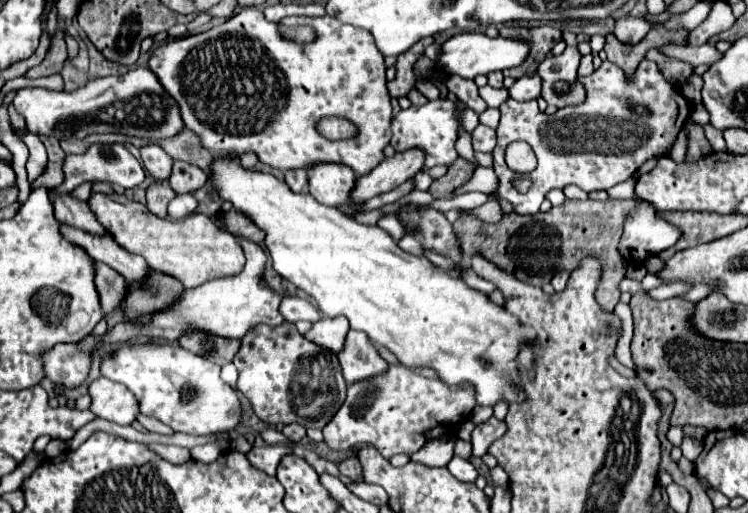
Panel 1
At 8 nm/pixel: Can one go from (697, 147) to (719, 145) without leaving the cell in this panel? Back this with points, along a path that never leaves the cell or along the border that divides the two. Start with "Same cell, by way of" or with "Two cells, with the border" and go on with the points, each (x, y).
Two cells, with the border (703, 126), (706, 139), (712, 146), (713, 151)

